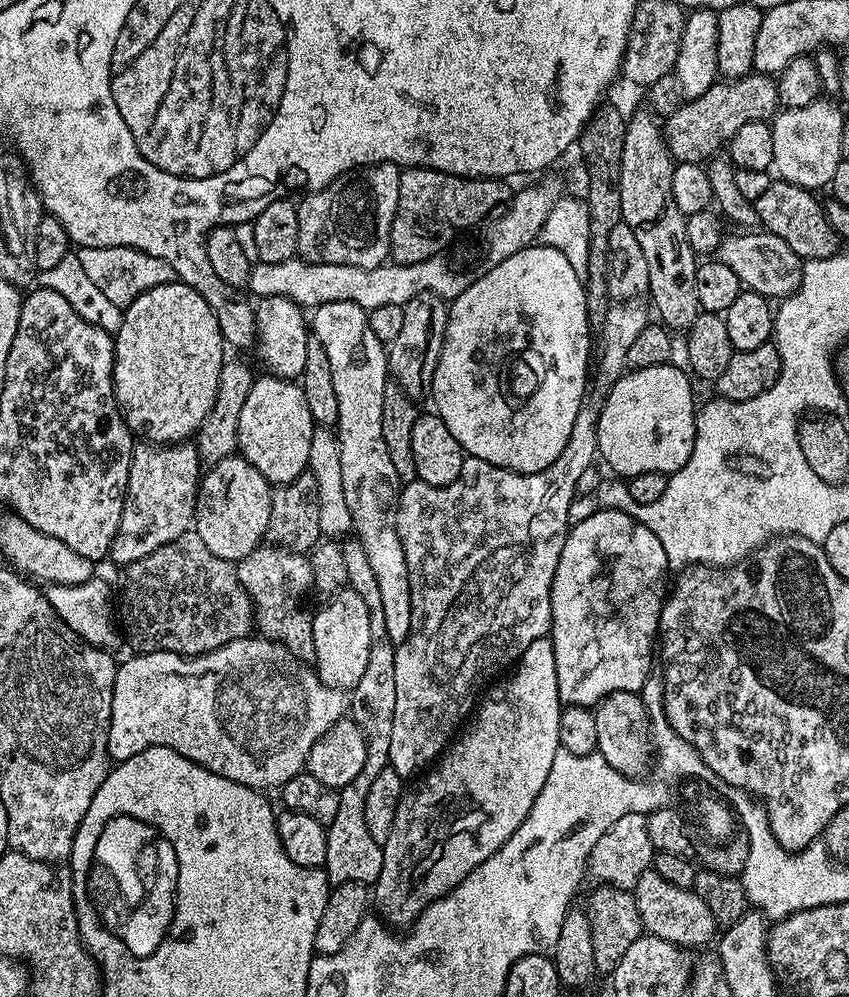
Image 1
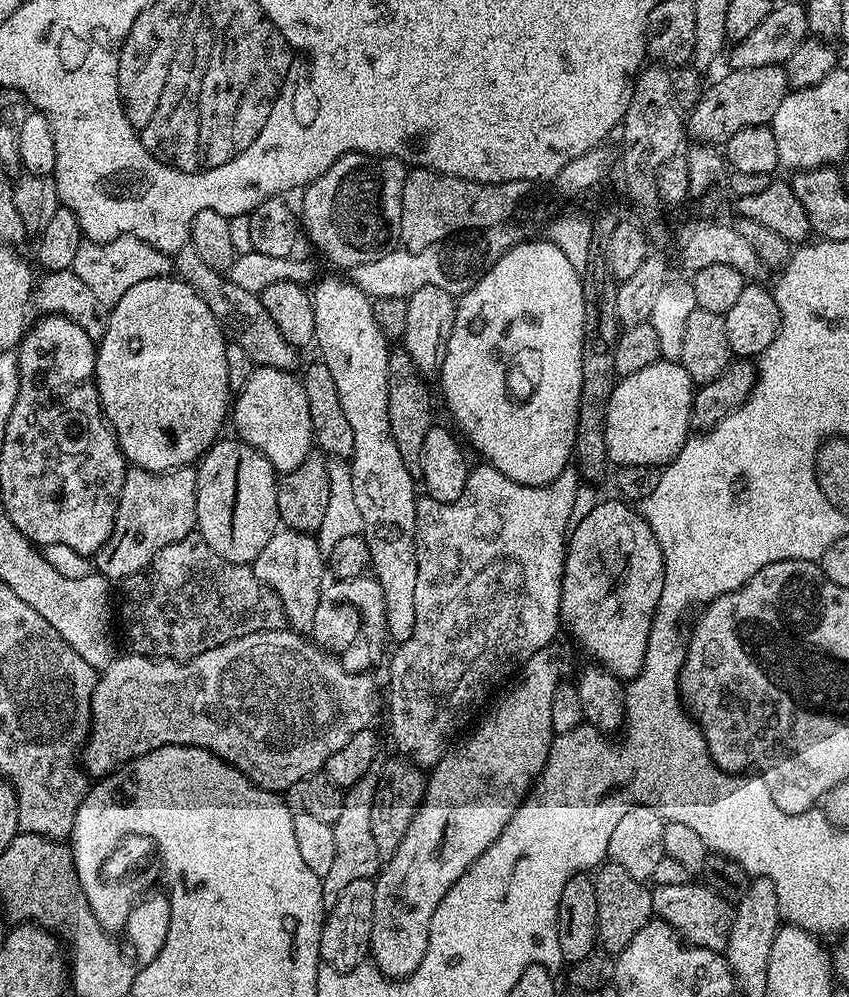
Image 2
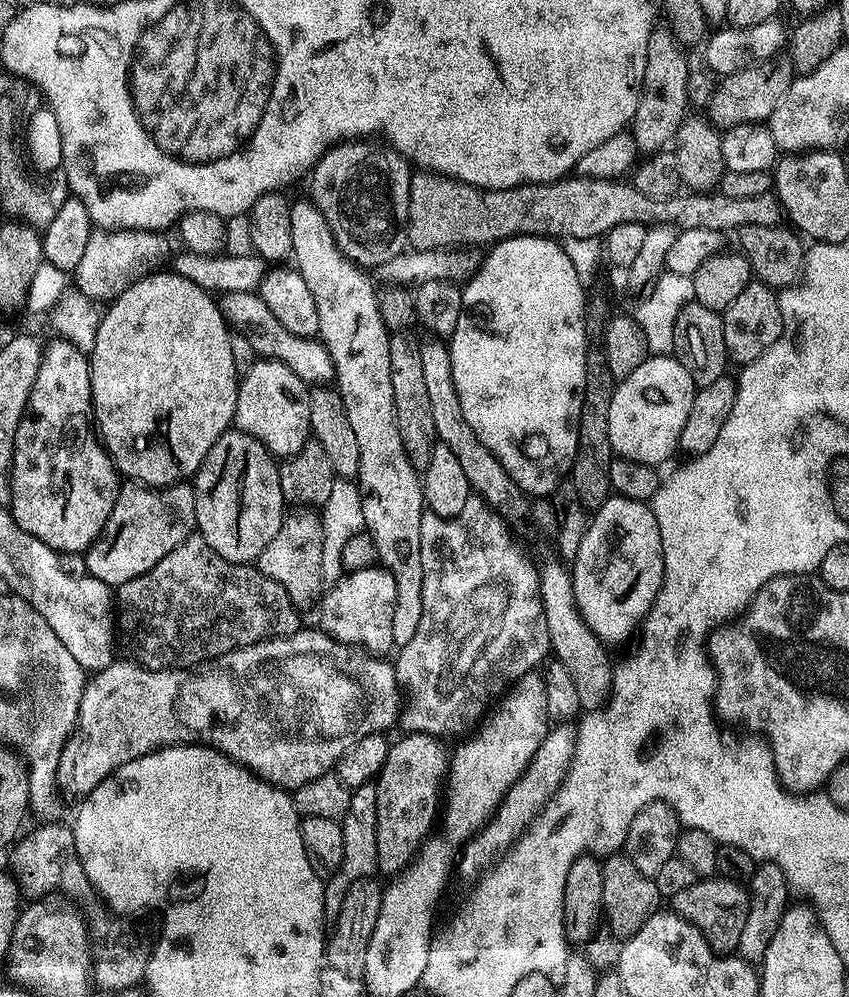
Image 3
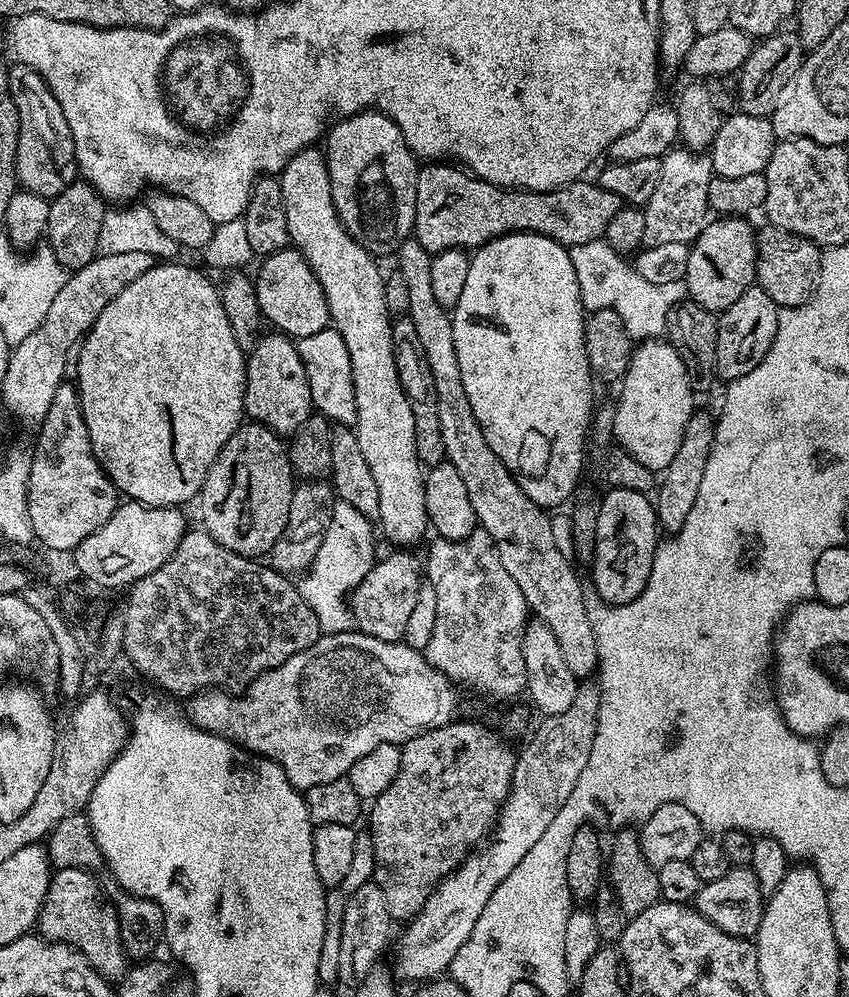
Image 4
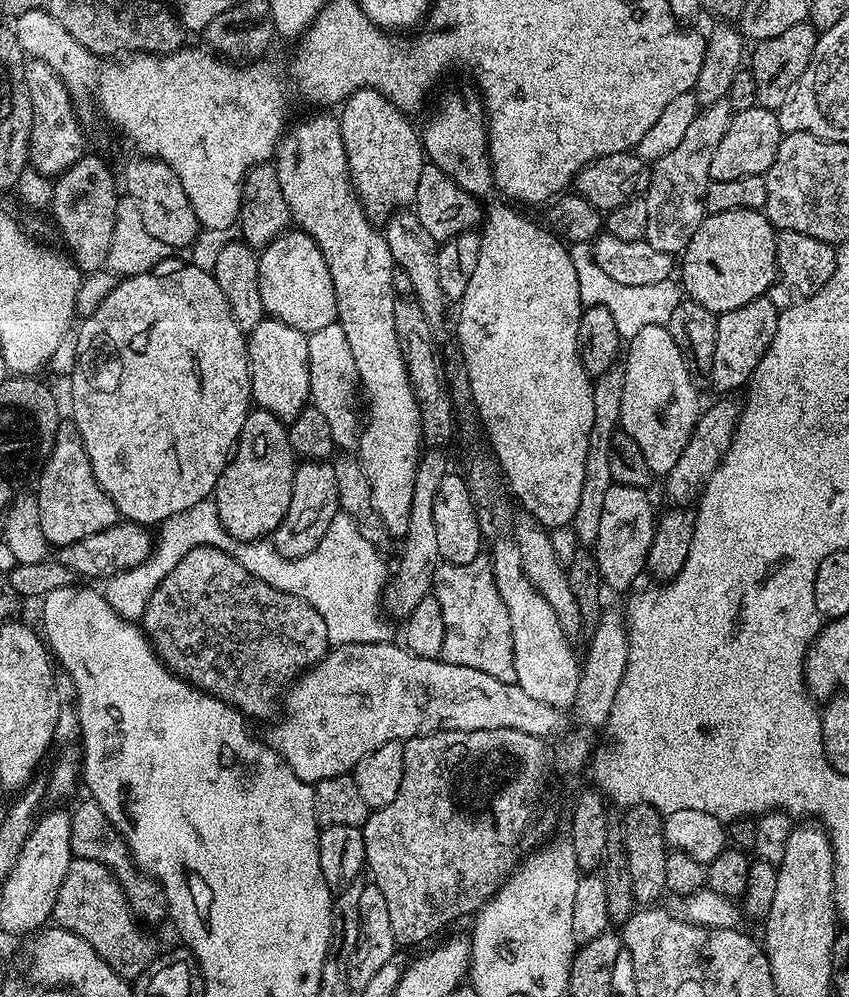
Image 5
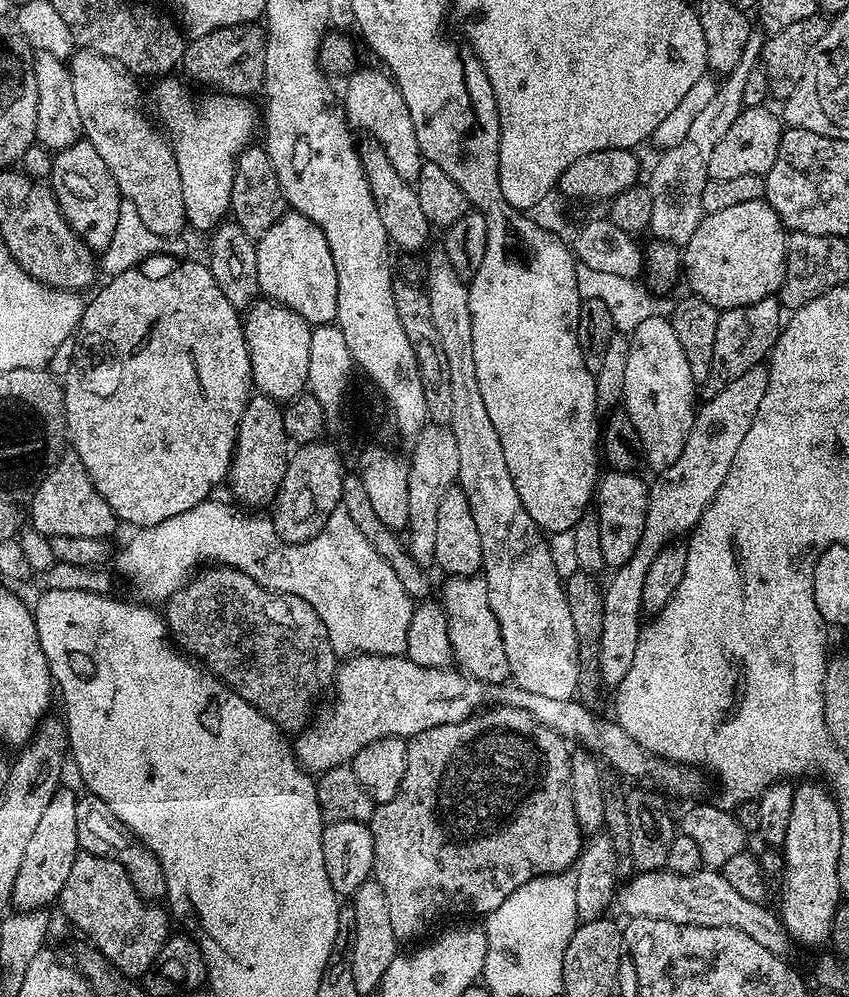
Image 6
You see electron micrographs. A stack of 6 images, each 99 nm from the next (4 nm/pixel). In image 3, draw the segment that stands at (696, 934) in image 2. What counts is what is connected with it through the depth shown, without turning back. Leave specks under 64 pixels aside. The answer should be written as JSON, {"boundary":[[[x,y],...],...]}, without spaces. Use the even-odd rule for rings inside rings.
{"boundary":[[[717,874],[711,878],[697,878],[694,886],[670,897],[671,911],[686,918],[706,938],[706,942],[717,954],[732,954],[742,942],[742,930],[746,926],[746,914],[750,914],[748,890],[743,883],[725,880]]]}

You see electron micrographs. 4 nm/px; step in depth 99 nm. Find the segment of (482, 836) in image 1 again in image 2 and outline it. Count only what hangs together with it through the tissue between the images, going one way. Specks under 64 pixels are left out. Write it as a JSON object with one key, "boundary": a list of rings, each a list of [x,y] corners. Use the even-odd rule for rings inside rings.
{"boundary":[[[549,646],[530,657],[511,681],[512,689],[492,709],[487,709],[488,717],[480,725],[477,723],[459,742],[453,743],[443,758],[427,773],[424,797],[415,817],[402,842],[398,844],[398,850],[387,857],[374,880],[370,960],[385,976],[403,978],[419,966],[426,954],[426,942],[430,938],[430,918],[434,918],[438,902],[446,898],[454,882],[458,882],[464,871],[483,856],[484,851],[502,834],[502,830],[506,830],[510,818],[520,809],[524,797],[543,772],[554,735],[550,722],[554,690],[562,682],[560,664],[556,661],[554,649],[555,647]]]}

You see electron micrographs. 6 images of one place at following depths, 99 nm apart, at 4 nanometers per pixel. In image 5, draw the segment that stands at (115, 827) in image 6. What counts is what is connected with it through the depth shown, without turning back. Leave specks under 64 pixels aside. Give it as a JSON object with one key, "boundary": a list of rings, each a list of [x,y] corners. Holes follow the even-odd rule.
{"boundary":[[[85,798],[72,812],[72,854],[77,860],[90,858],[90,862],[102,862],[102,866],[111,870],[116,881],[124,887],[128,907],[131,908],[133,916],[145,925],[160,924],[169,919],[166,890],[153,876],[138,867],[128,843],[121,838],[120,831],[108,823],[102,806],[98,806],[94,799]]]}

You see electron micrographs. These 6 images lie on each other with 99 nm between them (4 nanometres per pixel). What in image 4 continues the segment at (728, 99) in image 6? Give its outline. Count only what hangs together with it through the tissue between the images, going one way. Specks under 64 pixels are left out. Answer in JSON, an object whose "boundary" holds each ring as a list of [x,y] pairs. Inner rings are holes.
{"boundary":[[[683,146],[673,147],[661,159],[658,186],[654,194],[650,194],[650,202],[643,205],[646,218],[645,245],[662,246],[662,242],[691,245],[710,219],[708,187],[713,175],[711,155],[697,154]]]}

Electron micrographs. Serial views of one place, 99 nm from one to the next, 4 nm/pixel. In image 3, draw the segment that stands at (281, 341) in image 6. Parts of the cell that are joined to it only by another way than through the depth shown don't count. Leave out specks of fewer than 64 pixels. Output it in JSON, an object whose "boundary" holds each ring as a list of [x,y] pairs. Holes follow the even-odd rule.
{"boundary":[[[271,358],[256,359],[239,381],[235,427],[258,438],[258,442],[262,442],[262,446],[277,458],[298,454],[312,436],[309,385],[304,384],[290,366]]]}

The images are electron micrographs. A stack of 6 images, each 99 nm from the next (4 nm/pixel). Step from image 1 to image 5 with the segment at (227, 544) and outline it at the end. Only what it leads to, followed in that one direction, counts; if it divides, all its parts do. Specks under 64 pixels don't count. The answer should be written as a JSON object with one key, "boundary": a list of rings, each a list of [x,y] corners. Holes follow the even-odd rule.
{"boundary":[[[261,408],[249,411],[214,493],[218,518],[234,539],[263,540],[276,531],[290,506],[297,463],[290,446],[288,424]]]}

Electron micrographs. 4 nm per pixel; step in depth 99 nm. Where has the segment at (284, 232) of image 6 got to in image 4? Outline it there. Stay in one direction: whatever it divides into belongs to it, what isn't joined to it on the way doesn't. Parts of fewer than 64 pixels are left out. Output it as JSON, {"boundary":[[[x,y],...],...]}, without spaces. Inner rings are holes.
{"boundary":[[[283,248],[263,257],[259,263],[260,269],[254,272],[254,279],[260,315],[276,327],[273,329],[277,333],[303,342],[318,334],[318,330],[329,327],[328,307],[322,286],[297,248]]]}

